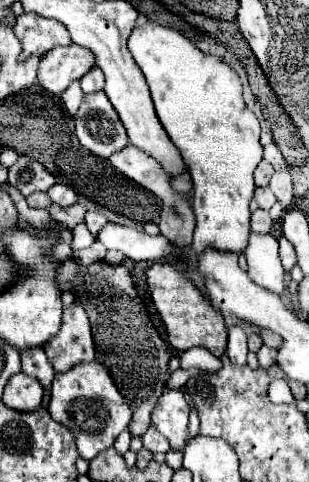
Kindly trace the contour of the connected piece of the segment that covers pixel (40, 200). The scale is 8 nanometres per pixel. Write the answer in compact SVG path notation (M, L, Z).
M37 191L37 193L33 193L33 195L27 197L27 203L29 203L29 207L33 207L33 209L47 209L47 207L51 205L51 199L49 199L47 193Z

